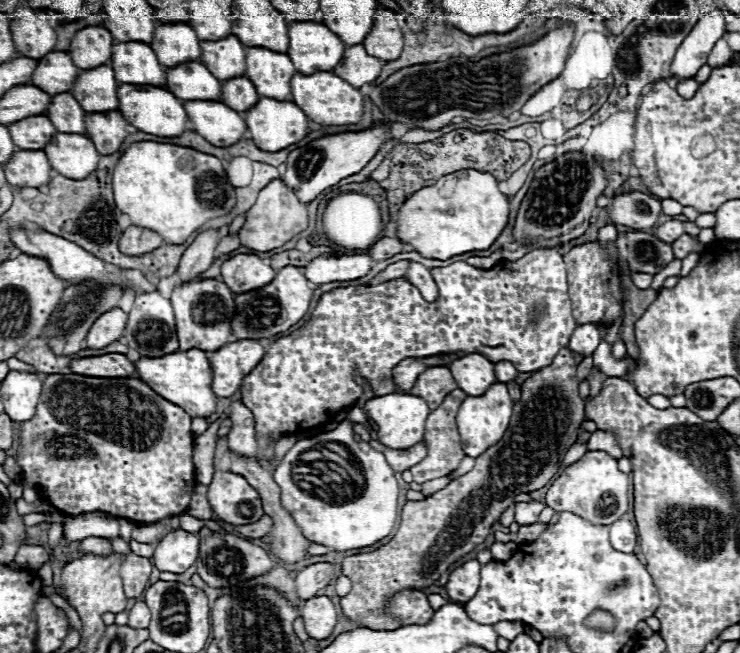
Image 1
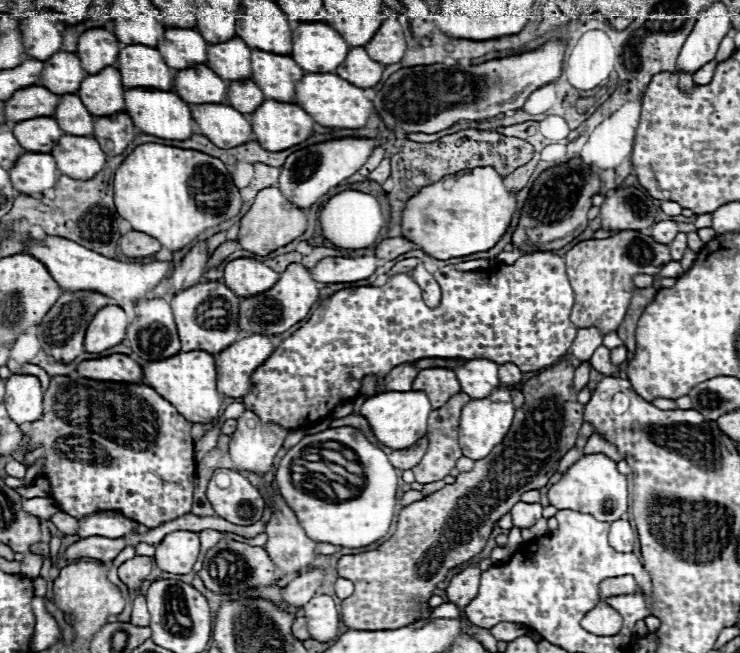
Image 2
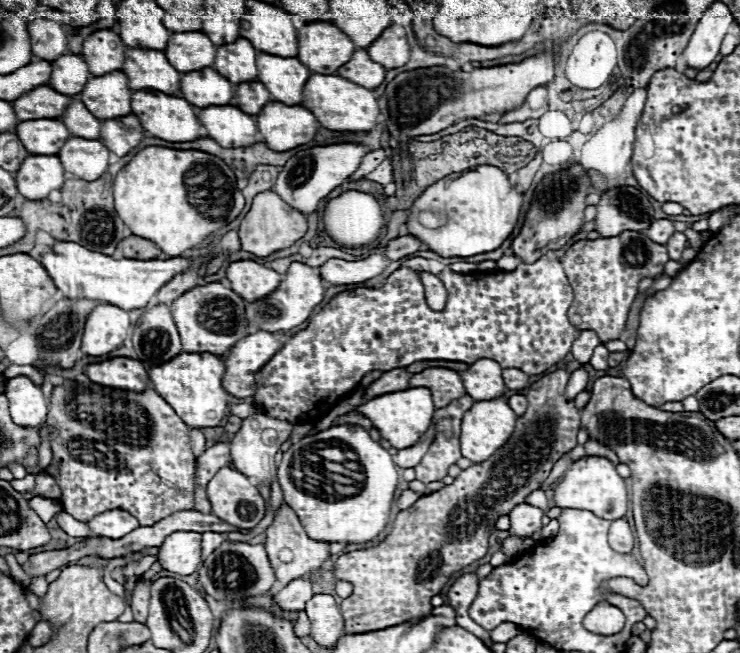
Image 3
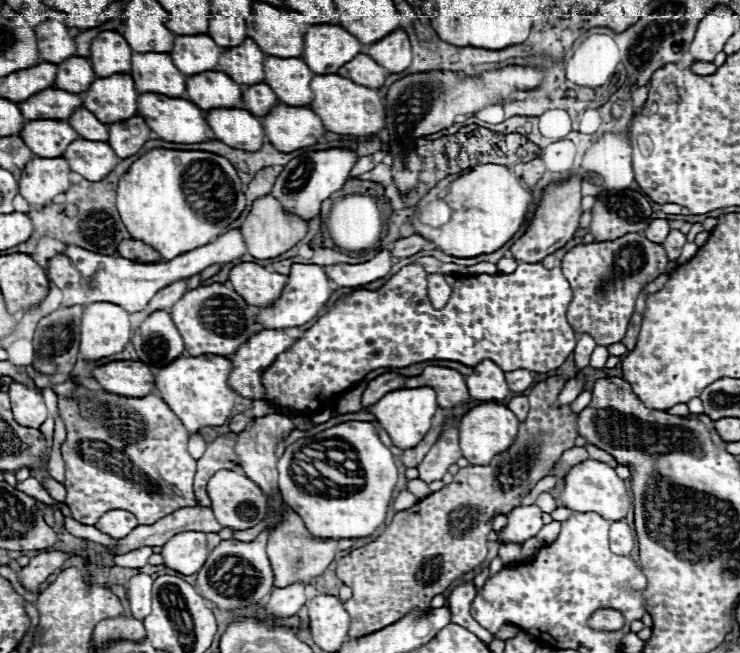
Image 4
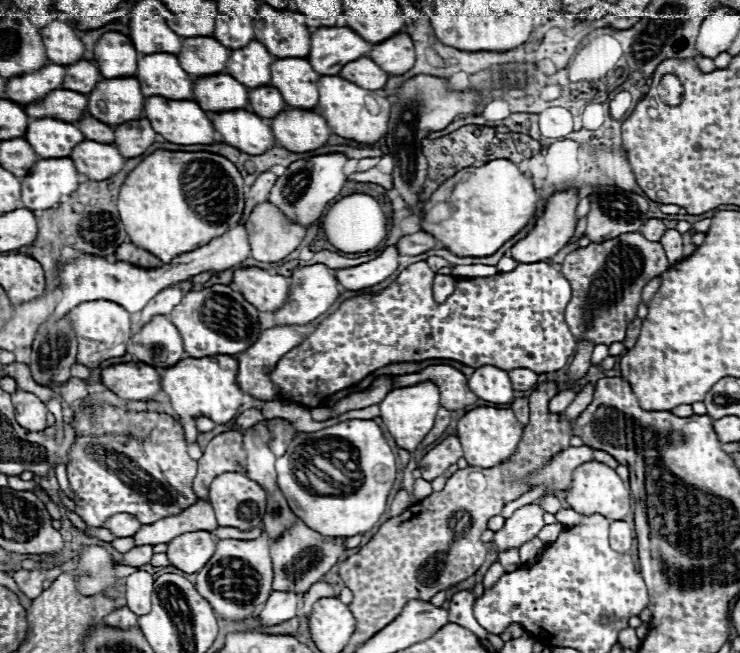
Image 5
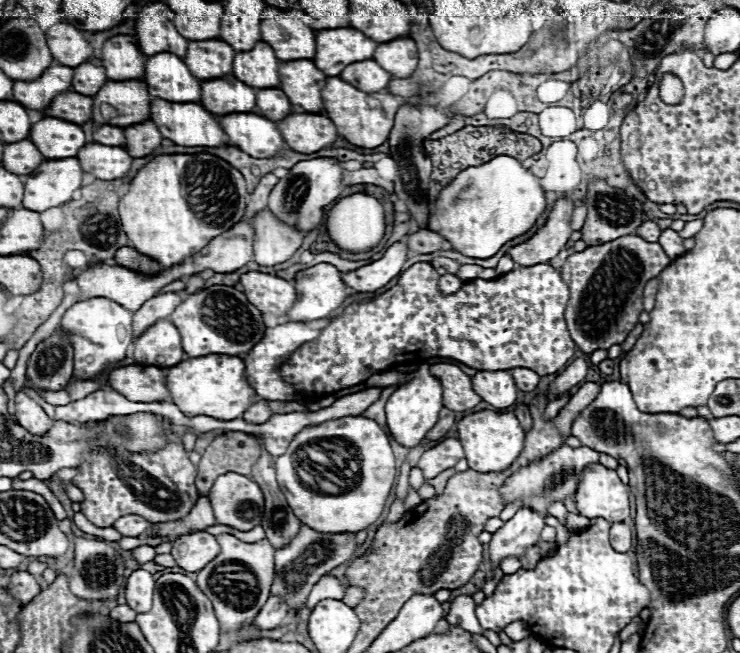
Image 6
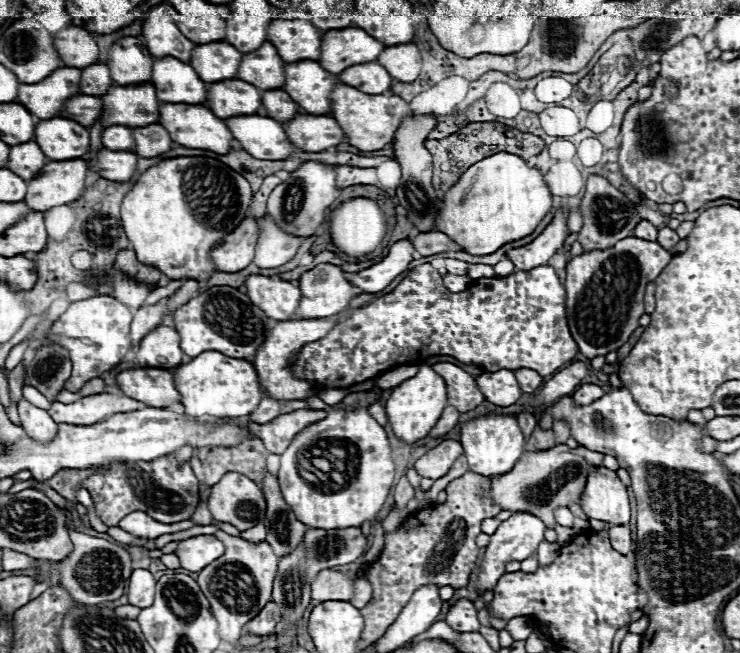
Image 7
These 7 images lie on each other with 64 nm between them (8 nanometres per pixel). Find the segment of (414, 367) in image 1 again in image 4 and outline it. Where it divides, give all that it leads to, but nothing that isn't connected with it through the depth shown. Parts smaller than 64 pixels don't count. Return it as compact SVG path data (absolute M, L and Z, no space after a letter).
M388 372L388 374L374 378L362 394L362 406L370 406L370 404L378 402L384 394L404 388L404 380L406 380L406 376L402 376L398 372Z

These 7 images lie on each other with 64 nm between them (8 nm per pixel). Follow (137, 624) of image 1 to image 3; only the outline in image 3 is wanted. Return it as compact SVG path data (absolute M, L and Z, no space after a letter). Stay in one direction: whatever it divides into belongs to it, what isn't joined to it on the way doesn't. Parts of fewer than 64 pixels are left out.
M144 578L136 580L134 590L132 590L132 612L134 612L134 622L146 624L146 618L148 618L148 598L150 598L148 580L144 580Z

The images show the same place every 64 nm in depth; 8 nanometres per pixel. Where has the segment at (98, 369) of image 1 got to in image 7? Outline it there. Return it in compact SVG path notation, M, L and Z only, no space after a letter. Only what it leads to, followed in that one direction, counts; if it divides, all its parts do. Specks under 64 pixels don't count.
M130 368L116 376L118 388L146 406L166 408L180 402L180 394L174 388L172 374L162 368Z

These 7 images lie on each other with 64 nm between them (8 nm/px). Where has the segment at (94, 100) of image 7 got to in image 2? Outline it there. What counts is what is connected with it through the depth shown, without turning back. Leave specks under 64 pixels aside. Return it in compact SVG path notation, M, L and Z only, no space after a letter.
M36 86L36 88L22 88L14 92L12 98L4 102L4 114L10 122L22 122L40 116L52 116L56 110L60 96L52 94L50 90Z

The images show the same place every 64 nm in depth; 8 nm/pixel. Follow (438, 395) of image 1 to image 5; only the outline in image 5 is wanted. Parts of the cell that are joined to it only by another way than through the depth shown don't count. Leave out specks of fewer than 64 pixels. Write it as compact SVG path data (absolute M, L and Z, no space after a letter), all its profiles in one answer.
M446 364L428 366L418 374L398 376L394 386L398 386L398 388L414 386L414 384L426 382L426 380L430 380L430 382L434 382L438 386L440 404L444 408L448 408L448 410L458 410L458 408L470 406L470 404L474 404L478 400L476 394L472 394L472 390L468 388L468 378L460 370L456 370L452 366L446 366Z

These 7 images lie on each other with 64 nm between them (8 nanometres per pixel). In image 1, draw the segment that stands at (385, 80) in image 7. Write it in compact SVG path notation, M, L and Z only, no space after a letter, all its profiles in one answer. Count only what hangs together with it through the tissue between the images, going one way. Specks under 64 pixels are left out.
M354 44L344 50L344 58L334 68L334 72L348 84L360 88L364 84L372 84L378 78L382 66L384 66L384 60L368 56L362 44Z

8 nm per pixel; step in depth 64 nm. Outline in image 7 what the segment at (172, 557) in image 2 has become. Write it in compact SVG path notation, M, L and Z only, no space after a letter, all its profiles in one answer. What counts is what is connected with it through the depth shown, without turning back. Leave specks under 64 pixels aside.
M200 534L178 542L174 554L178 556L182 568L190 572L200 572L204 566L208 566L212 560L224 554L224 544L216 536Z

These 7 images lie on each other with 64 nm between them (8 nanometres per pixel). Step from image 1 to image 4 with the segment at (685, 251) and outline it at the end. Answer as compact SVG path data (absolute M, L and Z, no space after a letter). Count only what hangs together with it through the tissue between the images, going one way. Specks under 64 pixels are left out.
M670 230L668 238L662 244L666 248L666 252L668 252L668 260L678 260L684 244L686 244L686 236L680 230Z

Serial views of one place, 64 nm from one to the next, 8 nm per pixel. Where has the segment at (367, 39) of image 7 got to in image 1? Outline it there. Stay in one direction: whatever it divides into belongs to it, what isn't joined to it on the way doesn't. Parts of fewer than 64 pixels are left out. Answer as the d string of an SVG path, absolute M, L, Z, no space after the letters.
M292 22L288 38L288 58L298 72L332 70L346 50L346 44L334 32L316 22Z

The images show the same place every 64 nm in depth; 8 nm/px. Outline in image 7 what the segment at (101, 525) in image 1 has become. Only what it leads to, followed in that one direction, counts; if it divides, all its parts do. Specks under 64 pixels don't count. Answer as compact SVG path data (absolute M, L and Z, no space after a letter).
M132 512L128 516L124 516L118 526L122 530L126 530L128 534L134 534L134 536L142 536L142 538L158 538L162 534L172 534L172 532L178 532L178 530L184 530L184 528L190 528L192 524L188 520L184 522L178 522L178 524L160 524L156 522L154 518L150 518L148 514L144 512Z

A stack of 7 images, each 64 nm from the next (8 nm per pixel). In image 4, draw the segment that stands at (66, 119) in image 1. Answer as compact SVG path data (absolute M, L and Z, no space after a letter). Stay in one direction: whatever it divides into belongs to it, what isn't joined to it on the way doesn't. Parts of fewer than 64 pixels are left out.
M84 106L76 108L76 112L72 112L72 116L68 118L68 124L78 132L80 138L84 140L98 140L98 142L106 142L108 140L108 128L106 124L102 124L92 112L88 112Z

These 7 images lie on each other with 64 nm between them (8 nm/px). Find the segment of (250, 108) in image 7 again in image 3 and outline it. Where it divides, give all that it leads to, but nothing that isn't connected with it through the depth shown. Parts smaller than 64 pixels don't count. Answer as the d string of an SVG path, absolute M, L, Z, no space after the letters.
M202 68L180 74L180 96L198 108L206 108L208 104L230 104L234 86L212 68Z

